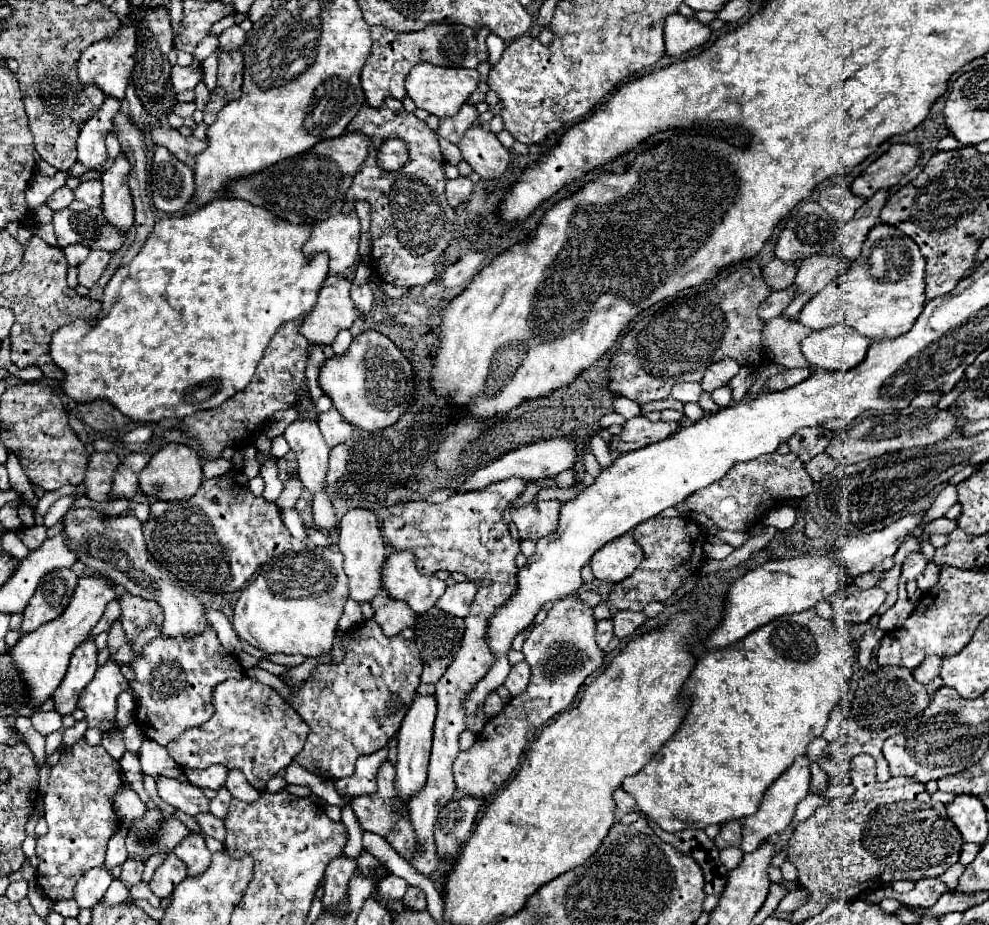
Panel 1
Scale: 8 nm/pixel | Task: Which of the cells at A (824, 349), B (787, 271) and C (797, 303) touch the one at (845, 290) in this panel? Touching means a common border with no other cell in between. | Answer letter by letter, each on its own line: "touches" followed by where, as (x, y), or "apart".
A: touches (847, 326)
B: apart
C: touches (821, 289)

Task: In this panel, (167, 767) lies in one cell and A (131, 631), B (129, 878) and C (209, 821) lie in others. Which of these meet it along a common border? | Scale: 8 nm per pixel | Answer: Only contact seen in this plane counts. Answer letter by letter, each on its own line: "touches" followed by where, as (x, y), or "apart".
A: apart
B: apart
C: apart

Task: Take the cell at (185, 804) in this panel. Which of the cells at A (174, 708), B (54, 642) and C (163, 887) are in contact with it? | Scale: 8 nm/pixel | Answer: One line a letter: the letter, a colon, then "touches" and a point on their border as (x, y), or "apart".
A: apart
B: apart
C: apart

